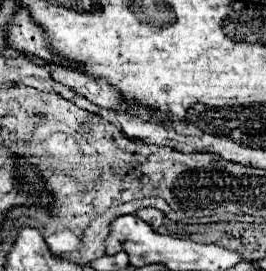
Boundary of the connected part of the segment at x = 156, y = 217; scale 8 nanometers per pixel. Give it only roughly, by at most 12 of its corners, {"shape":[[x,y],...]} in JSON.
{"shape":[[141,209],[137,217],[159,229],[163,213],[159,209]]}

